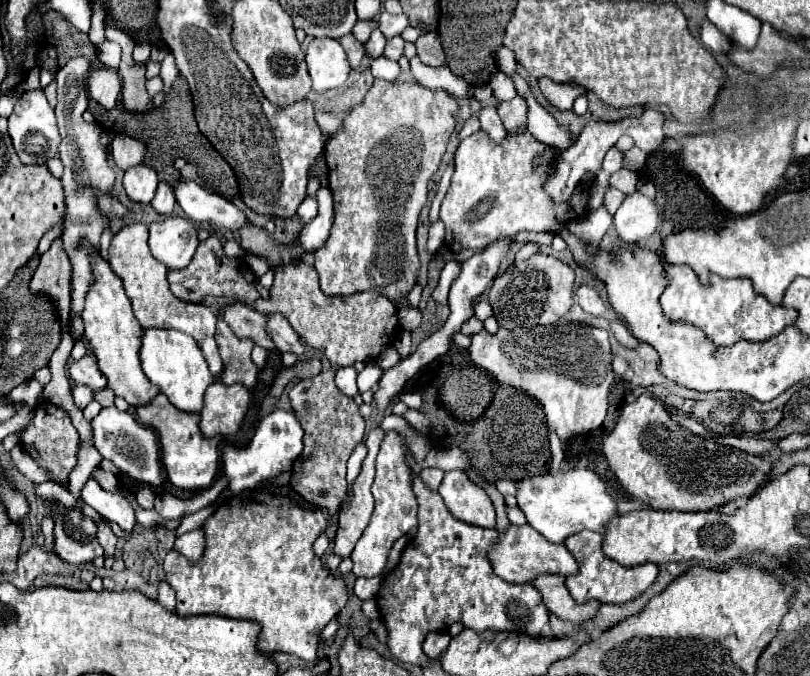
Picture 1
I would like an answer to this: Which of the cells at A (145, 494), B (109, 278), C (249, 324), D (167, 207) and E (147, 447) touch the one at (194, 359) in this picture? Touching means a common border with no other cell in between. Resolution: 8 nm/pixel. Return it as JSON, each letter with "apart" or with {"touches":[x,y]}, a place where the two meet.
{"A":"apart","B":{"touches":[141,365]},"C":"apart","D":"apart","E":"apart"}

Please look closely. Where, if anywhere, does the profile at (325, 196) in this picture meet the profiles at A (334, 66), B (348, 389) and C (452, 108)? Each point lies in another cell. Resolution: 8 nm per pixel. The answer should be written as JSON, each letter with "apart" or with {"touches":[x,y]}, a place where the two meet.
{"A":"apart","B":"apart","C":{"touches":[332,220]}}

